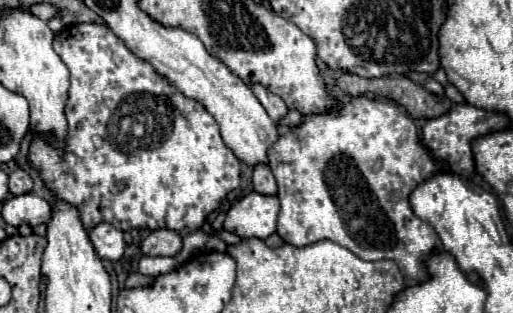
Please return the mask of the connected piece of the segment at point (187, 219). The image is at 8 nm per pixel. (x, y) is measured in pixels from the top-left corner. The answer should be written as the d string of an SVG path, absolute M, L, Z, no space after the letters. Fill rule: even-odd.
M78 23L78 25L70 25L64 31L60 31L60 35L54 37L54 51L60 55L60 59L64 61L64 65L70 71L70 91L68 91L68 107L66 107L66 117L68 117L68 143L64 147L64 155L62 151L50 147L46 143L46 137L36 137L30 145L30 153L28 159L34 165L34 169L38 169L38 173L42 175L42 181L64 201L76 205L82 211L82 223L86 229L92 229L98 223L110 223L116 225L116 229L120 231L128 231L128 229L174 229L180 231L180 235L188 235L192 231L198 231L204 223L204 219L216 211L220 207L220 201L240 185L240 161L236 159L236 155L224 145L220 131L218 131L218 123L214 121L214 117L194 99L186 97L180 89L176 89L166 77L162 77L148 61L140 59L138 55L134 55L124 41L120 41L108 27L104 25L96 25L96 23ZM92 137L100 137L102 145L96 147L92 143Z

